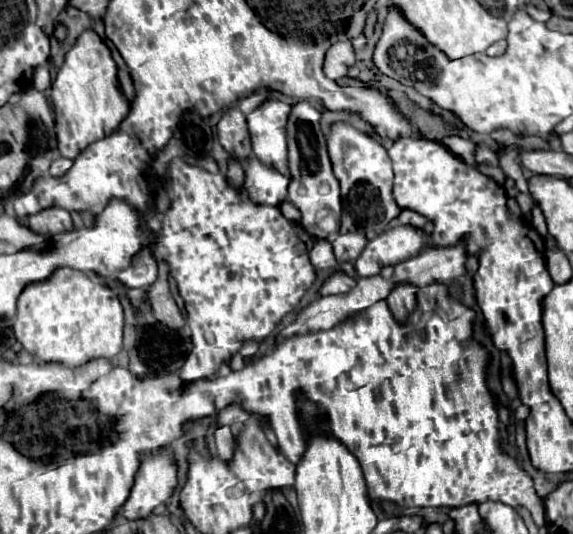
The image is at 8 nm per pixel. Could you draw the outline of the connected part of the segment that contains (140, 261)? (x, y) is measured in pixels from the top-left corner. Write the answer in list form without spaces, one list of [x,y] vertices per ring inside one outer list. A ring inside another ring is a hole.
[[[150,246],[142,248],[138,256],[134,256],[130,268],[124,268],[116,274],[116,280],[122,282],[126,288],[148,288],[158,278],[158,264]]]

